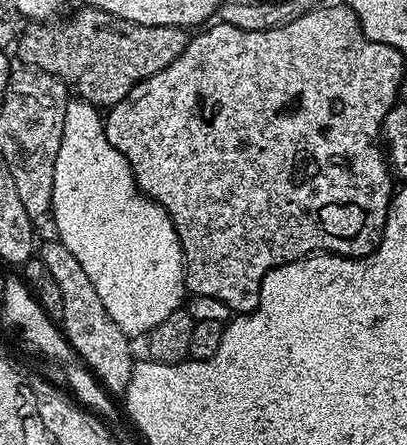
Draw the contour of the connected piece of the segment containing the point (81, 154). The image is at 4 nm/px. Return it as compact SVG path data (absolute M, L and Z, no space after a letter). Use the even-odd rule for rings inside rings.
M70 100L64 108L64 136L60 136L60 152L54 161L50 208L52 216L35 221L35 237L44 244L62 242L64 248L76 256L88 280L92 280L92 288L100 295L108 316L126 335L149 335L160 320L183 309L182 297L187 297L188 291L180 236L164 207L138 189L128 160L108 144L99 107L90 102ZM102 190L116 192L116 198L112 198L116 200L114 212L120 216L118 222L114 222L118 232L116 240L124 246L120 254L132 254L122 256L118 270L102 270L102 196L106 196ZM120 230L126 230L128 236L122 234L120 238Z

